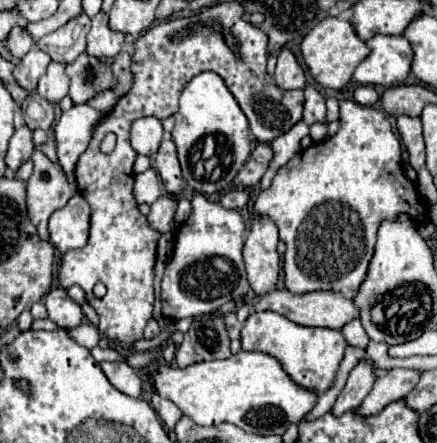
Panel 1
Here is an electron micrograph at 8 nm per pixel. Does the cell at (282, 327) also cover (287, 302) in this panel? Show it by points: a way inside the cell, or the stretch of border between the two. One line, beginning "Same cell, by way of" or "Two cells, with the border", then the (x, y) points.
Two cells, with the border (253, 311), (277, 312), (288, 318), (288, 320), (300, 324), (300, 326), (328, 327), (341, 330)

